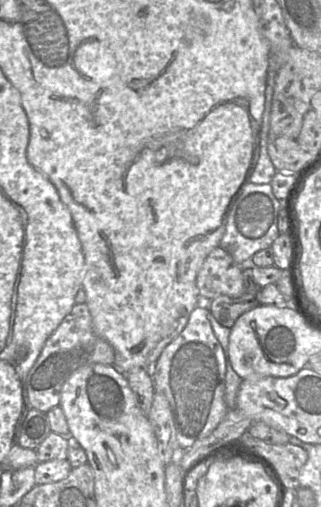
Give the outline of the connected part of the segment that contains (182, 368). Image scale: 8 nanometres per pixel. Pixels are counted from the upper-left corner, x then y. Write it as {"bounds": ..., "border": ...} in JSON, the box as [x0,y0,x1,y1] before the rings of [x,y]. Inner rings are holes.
{"bounds":[149,307,240,448],"border":[[[196,307],[182,332],[169,343],[152,366],[149,374],[152,377],[155,392],[163,395],[172,412],[176,438],[181,448],[192,446],[197,440],[209,436],[235,406],[240,387],[237,374],[231,369],[226,351],[217,339],[206,307]]]}

